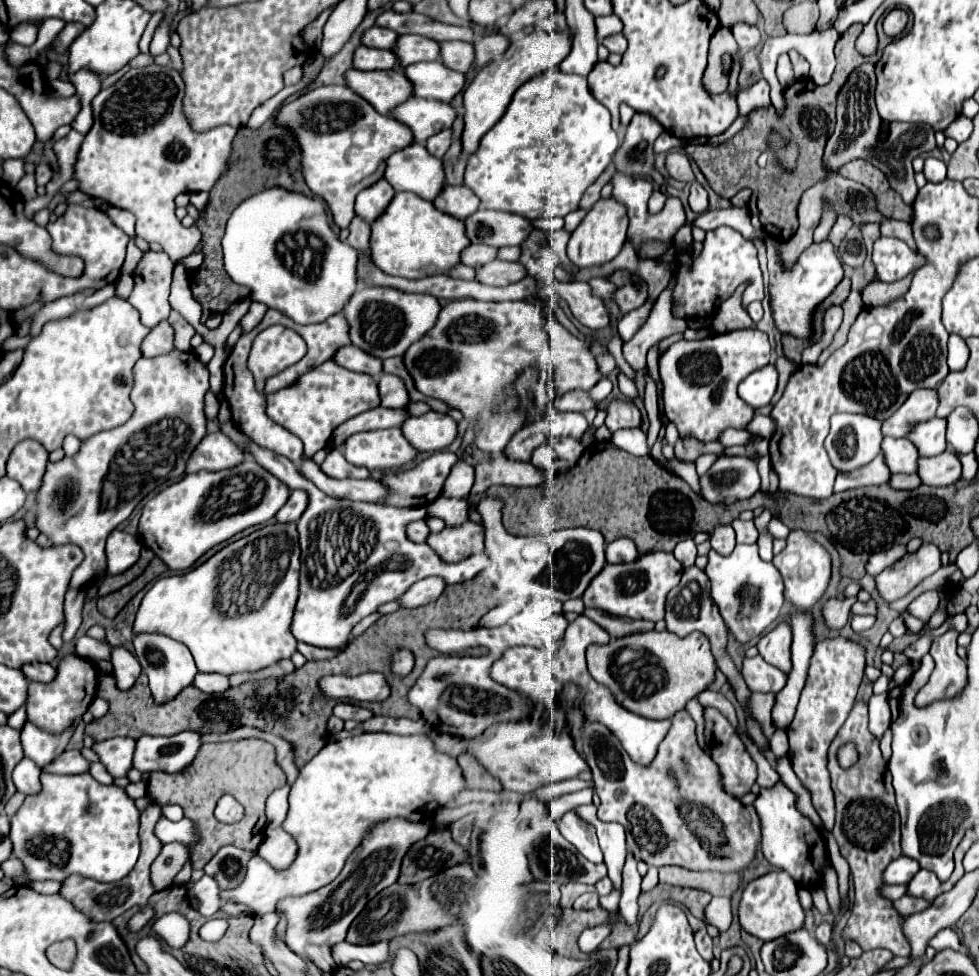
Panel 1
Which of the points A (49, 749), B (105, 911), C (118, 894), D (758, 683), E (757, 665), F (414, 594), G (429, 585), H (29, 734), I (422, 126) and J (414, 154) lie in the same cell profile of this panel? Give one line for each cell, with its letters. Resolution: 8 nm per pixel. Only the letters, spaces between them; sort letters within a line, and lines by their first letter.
A H
B C
D E
F G
I
J

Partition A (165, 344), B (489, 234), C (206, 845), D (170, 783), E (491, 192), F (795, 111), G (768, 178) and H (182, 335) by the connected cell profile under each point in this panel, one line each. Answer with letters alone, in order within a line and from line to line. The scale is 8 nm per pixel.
A
B
C D
E
F G
H

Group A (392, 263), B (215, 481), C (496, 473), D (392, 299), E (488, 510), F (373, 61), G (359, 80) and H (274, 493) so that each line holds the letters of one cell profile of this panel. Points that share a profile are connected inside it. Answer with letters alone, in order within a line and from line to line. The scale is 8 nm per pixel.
A
B H
C
D
E
F
G

